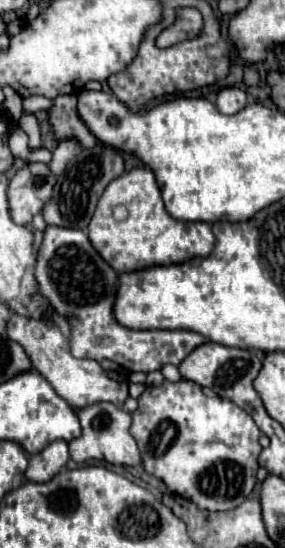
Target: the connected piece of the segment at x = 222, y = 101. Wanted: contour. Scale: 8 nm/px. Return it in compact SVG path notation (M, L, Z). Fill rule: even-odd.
M228 87L228 89L222 89L218 93L218 101L216 101L216 107L220 109L220 113L224 115L234 115L238 111L242 111L246 107L246 93L238 87Z

